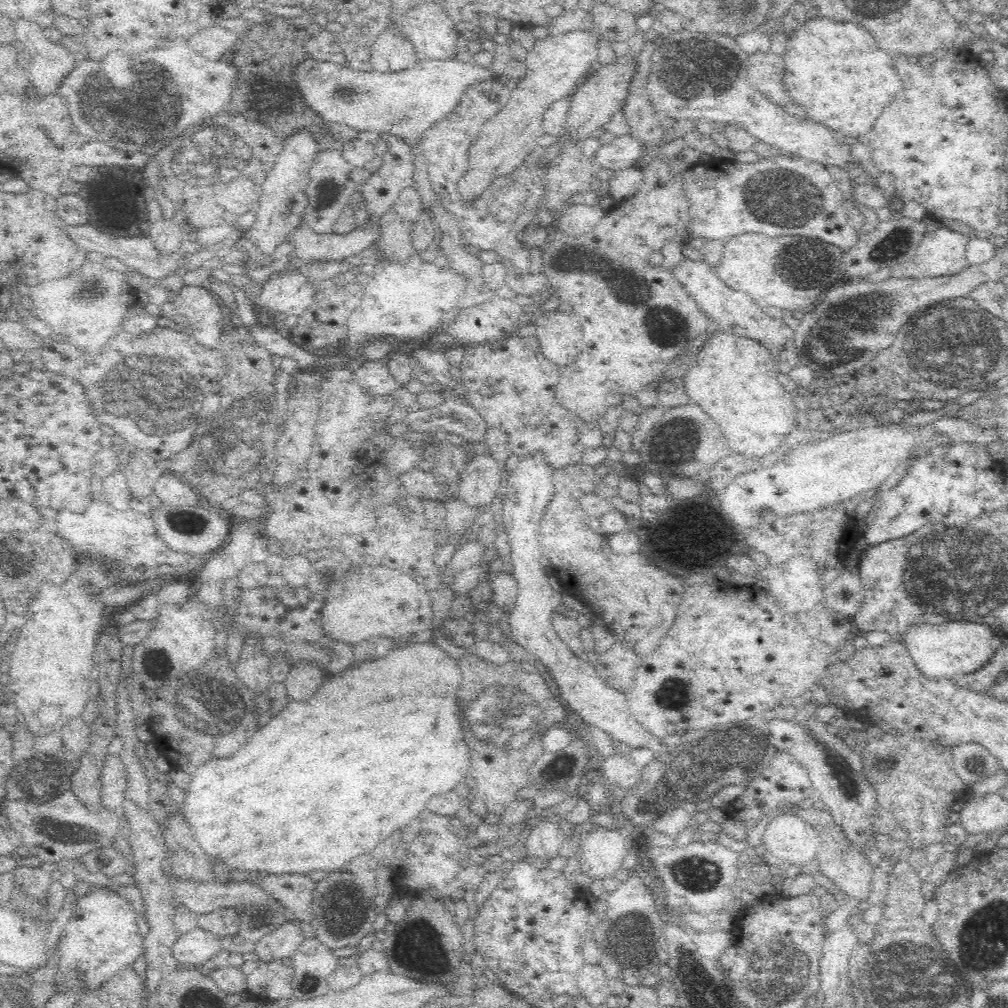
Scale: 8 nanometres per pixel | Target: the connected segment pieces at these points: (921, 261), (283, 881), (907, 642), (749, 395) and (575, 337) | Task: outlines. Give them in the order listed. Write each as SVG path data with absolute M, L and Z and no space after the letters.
M940 226L929 228L923 234L922 241L914 256L891 266L889 278L925 279L954 276L969 266L966 259L964 259L967 248L966 242L968 242L966 236L953 232L948 228Z
M263 874L258 876L252 876L263 888L275 894L281 902L292 908L292 917L298 918L300 921L310 922L315 915L313 908L312 898L314 898L314 892L316 892L316 882L310 880L310 874Z
M967 620L920 624L907 630L903 644L908 648L909 656L920 673L928 679L938 680L952 674L972 674L990 661L1003 644L1003 638L990 633L988 629L984 624Z
M714 334L696 368L684 376L686 392L694 404L700 404L720 424L730 448L748 458L762 458L780 444L794 426L794 400L780 400L783 386L778 381L776 358L758 341L730 334Z
M544 314L536 322L536 338L544 358L552 358L560 366L574 362L585 346L580 322L570 314Z

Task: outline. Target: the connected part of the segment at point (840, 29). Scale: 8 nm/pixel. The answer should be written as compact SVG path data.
M812 18L804 22L792 36L788 36L784 52L784 86L788 88L792 100L808 110L818 122L828 128L842 132L844 136L862 136L872 128L872 122L878 118L882 108L892 102L894 96L902 91L900 78L892 68L892 58L876 46L874 36L858 24L834 22L830 18Z

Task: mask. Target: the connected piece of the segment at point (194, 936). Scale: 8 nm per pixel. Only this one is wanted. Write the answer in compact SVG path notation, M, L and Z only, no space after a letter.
M196 928L182 936L172 948L174 958L184 964L194 964L194 967L204 969L207 962L223 949L218 937L208 934L206 930Z

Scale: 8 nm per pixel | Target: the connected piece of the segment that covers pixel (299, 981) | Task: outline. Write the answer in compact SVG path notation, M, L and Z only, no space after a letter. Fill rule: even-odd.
M318 937L304 939L299 949L290 956L293 964L292 988L296 998L314 998L328 990L328 974L332 974L346 957L322 944Z

